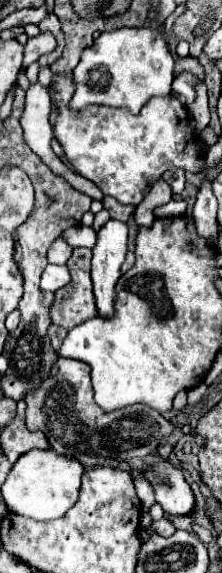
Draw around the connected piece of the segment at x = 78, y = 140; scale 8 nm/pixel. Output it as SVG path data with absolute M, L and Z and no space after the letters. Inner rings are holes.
M55 74L49 84L49 90L53 92L51 100L57 108L55 138L63 146L65 158L79 176L97 184L105 196L113 196L121 204L137 206L147 196L147 190L151 190L153 182L157 182L167 170L183 168L185 172L193 174L205 170L205 148L199 146L199 136L189 134L189 112L179 102L179 98L173 98L173 94L155 96L141 108L139 114L131 114L129 110L109 106L85 106L79 112L71 110L69 100L75 92L71 74Z

